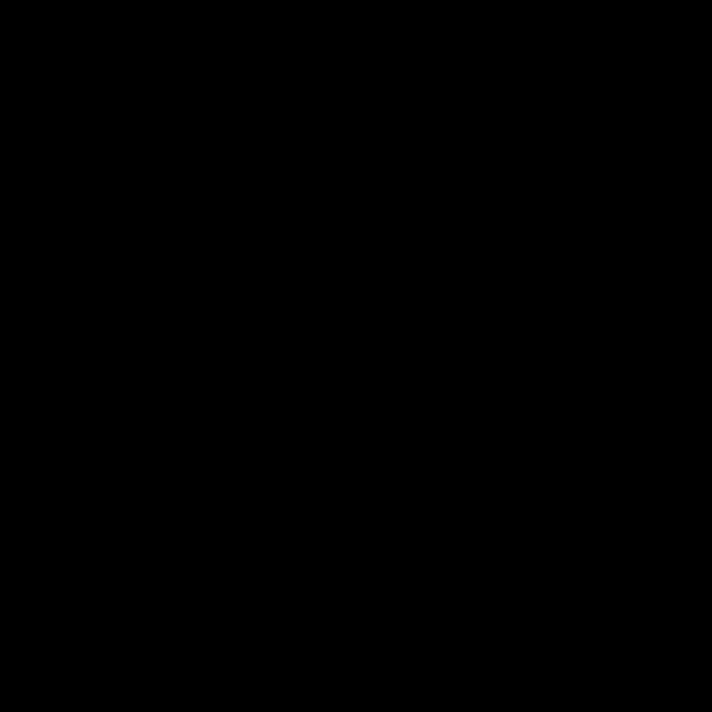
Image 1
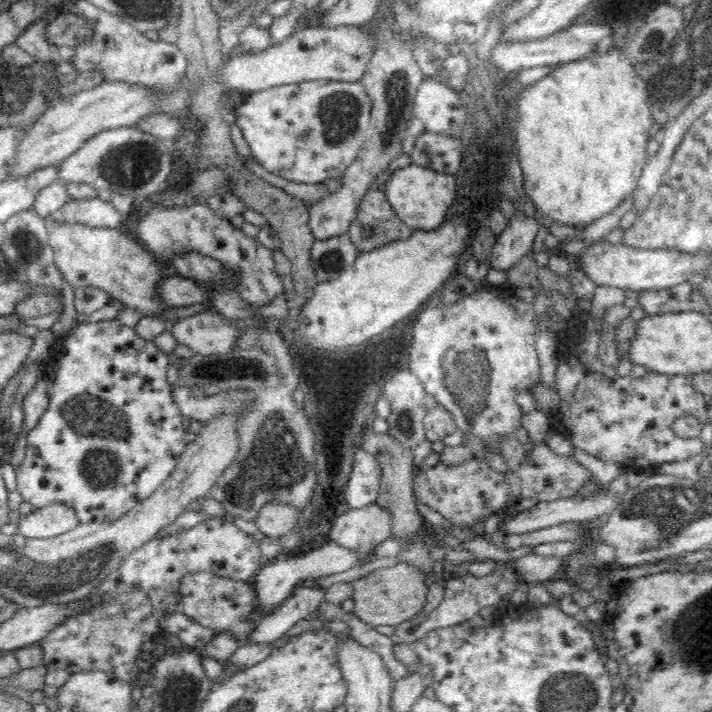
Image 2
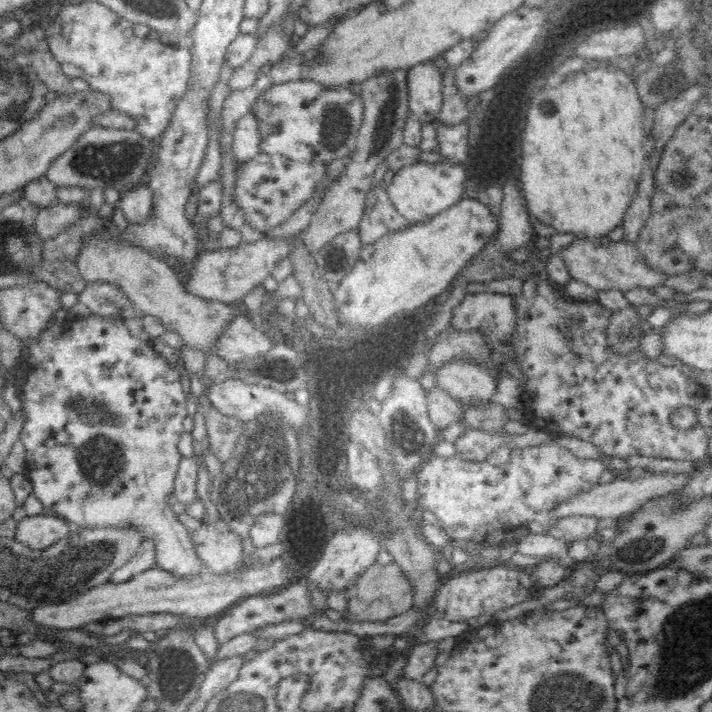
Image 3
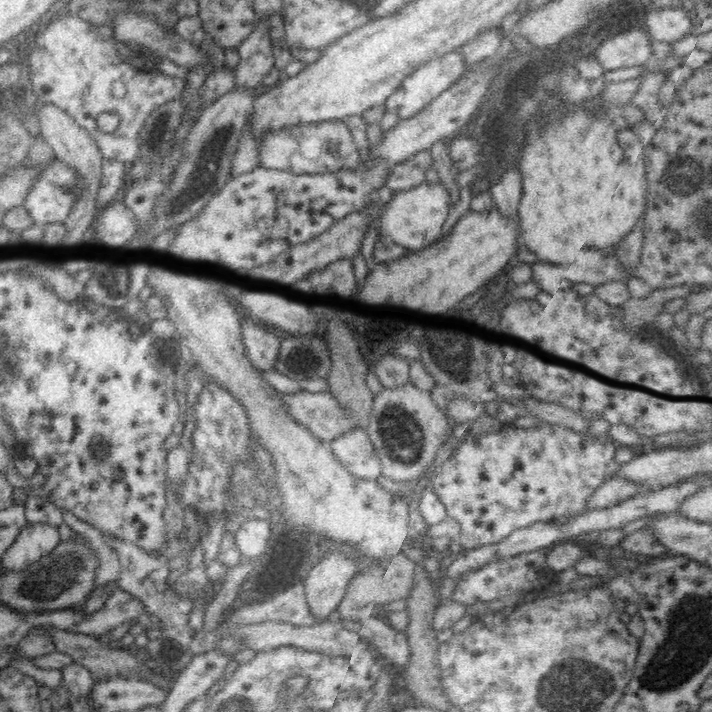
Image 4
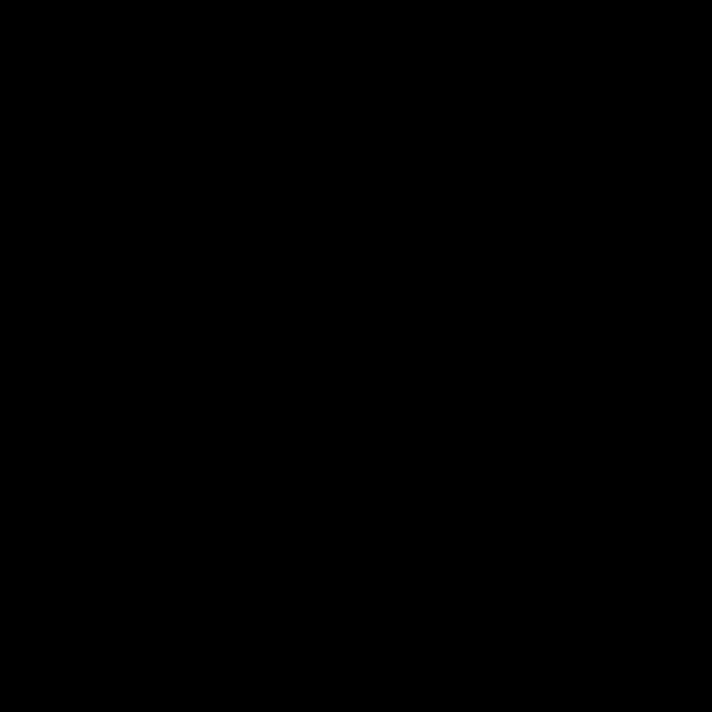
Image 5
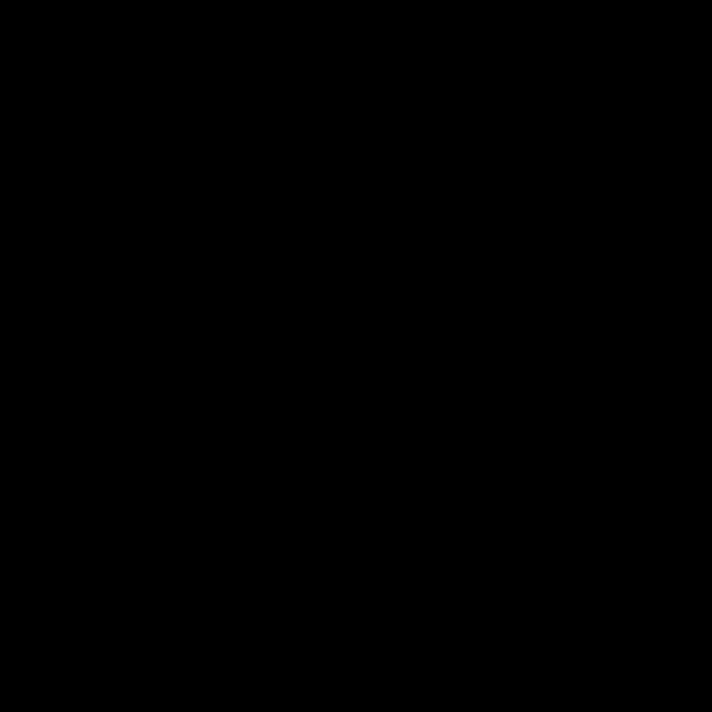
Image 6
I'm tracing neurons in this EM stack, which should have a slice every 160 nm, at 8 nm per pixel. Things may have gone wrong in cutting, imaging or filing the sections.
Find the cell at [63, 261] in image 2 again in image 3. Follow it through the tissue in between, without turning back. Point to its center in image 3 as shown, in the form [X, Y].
[151, 285]

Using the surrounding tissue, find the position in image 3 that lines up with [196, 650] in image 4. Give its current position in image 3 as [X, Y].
[200, 645]

